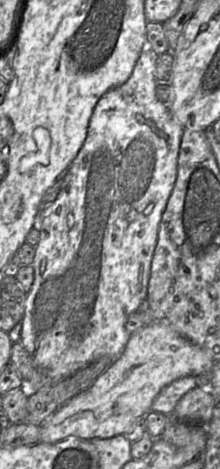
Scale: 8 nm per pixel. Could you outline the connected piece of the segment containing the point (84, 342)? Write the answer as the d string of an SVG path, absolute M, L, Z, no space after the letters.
M145 44L130 78L121 86L105 93L98 100L89 121L86 139L77 156L62 175L58 196L42 213L40 240L35 247L35 257L32 263L34 281L27 293L20 341L32 356L35 366L51 381L59 382L70 377L102 357L118 358L130 338L130 334L125 328L128 316L138 311L143 302L147 302L148 283L158 241L159 223L177 179L178 155L184 130L168 106L156 96L155 65L157 57L150 46Z

